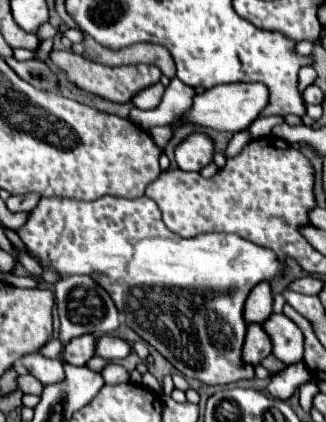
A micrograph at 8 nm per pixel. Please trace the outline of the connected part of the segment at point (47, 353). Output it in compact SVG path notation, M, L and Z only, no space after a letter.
M52 338L49 342L41 349L40 353L47 358L59 357L62 350L61 343L58 339Z

